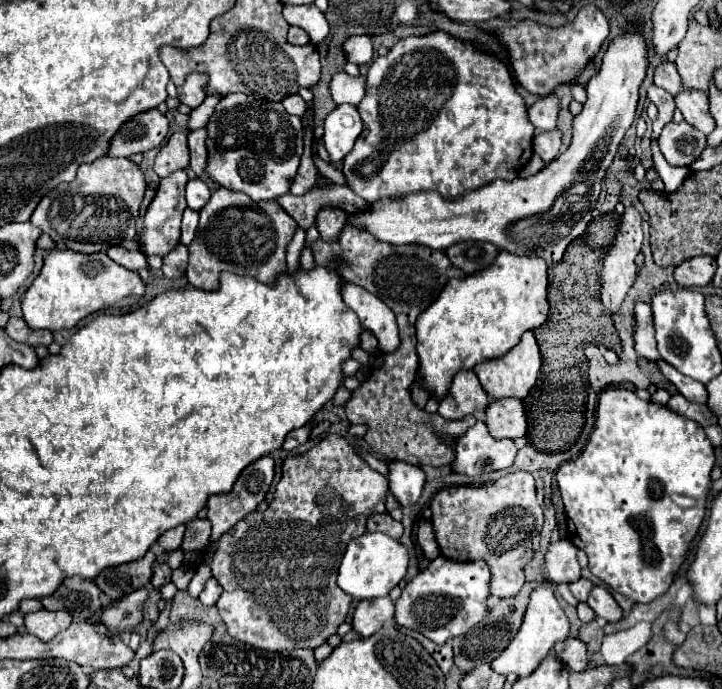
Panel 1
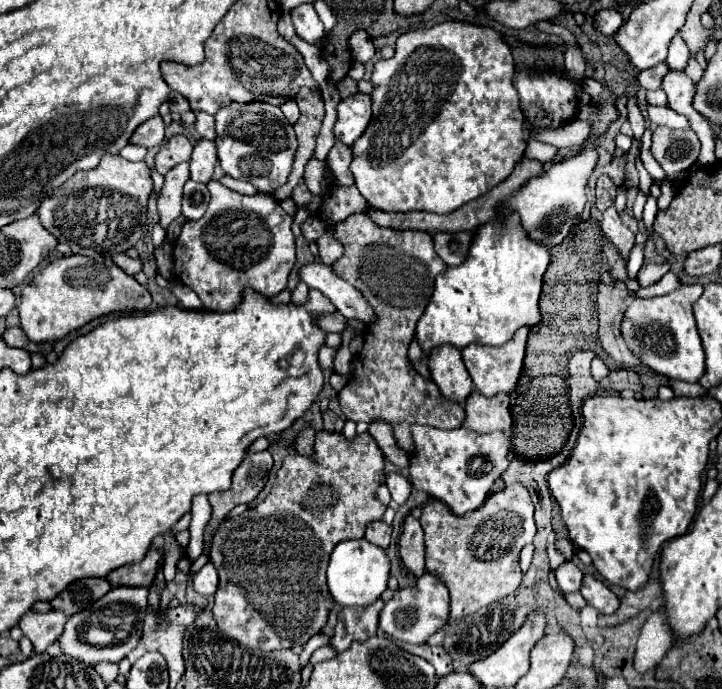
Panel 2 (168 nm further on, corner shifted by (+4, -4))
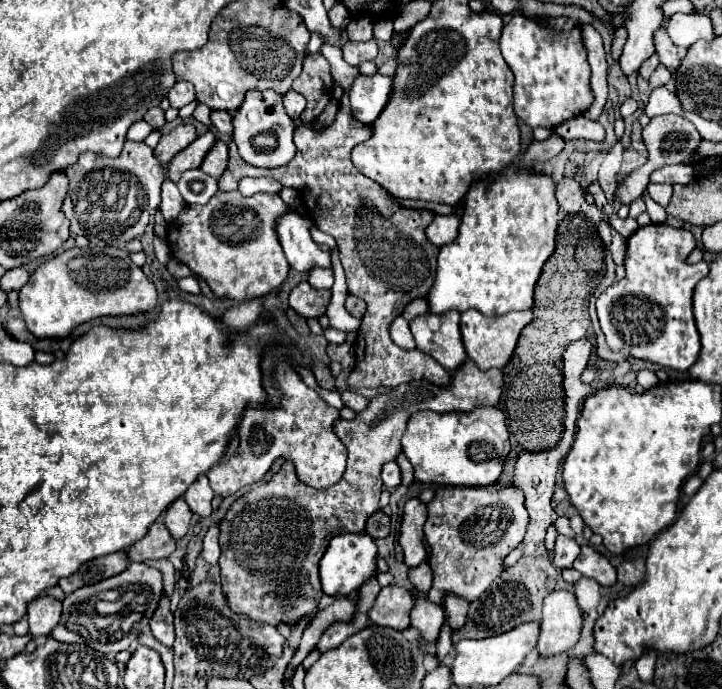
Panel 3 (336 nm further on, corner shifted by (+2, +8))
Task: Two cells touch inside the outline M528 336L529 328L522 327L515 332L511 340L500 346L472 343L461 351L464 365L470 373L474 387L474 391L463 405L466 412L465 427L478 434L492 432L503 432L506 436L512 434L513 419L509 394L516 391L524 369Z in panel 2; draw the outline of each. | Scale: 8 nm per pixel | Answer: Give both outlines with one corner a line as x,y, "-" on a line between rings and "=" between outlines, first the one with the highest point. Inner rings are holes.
522,327
515,332
511,340
500,346
483,346
483,344
469,344
461,351
464,365
470,373
474,390
487,398
499,393
510,394
516,391
518,381
524,369
529,328
=
472,391
463,405
466,412
465,427
478,434
503,432
512,434
513,419
509,394
499,393
487,398
480,392

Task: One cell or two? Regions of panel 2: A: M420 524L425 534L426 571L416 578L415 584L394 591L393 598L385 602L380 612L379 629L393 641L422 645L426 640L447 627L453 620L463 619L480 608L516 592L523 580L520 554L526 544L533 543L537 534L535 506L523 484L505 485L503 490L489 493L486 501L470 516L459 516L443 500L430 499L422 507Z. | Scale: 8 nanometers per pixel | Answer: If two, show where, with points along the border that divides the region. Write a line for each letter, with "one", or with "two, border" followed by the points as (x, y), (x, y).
A: two, border (426, 571), (436, 575), (448, 591), (449, 621)

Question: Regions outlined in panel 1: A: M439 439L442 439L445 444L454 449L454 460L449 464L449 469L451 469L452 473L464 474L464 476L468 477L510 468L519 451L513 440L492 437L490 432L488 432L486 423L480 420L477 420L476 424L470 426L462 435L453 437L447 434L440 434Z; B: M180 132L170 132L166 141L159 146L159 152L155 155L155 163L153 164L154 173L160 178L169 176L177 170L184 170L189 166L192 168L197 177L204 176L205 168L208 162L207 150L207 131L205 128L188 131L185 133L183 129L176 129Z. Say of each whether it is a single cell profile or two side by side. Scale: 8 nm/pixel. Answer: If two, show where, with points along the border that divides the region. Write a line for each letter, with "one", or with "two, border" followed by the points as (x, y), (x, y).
A: one
B: two, border (187, 132), (188, 149), (189, 165)

